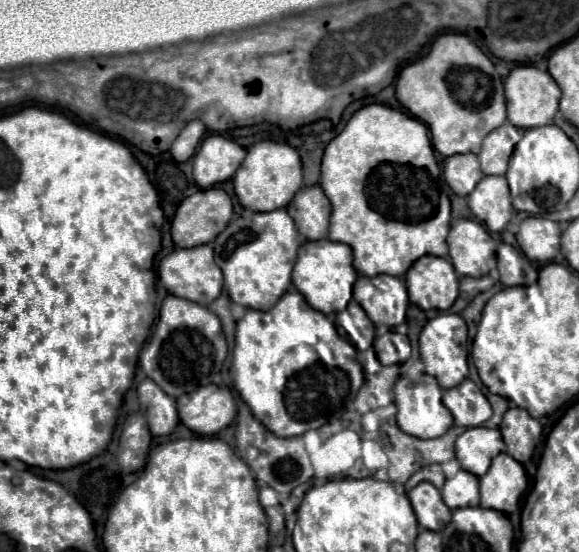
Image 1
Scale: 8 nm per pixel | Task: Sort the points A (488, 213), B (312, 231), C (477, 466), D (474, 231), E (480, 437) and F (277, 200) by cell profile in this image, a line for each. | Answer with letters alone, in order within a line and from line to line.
A
B
C E
D
F

